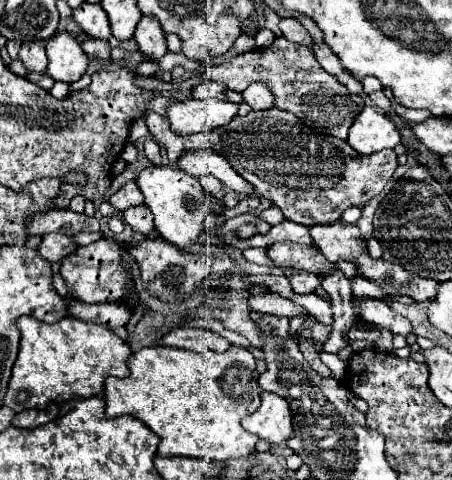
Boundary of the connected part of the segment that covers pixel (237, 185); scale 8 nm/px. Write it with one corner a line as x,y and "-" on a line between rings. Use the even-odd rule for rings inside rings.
188,153
188,157
180,159
180,169
190,173
192,177
202,177
202,175
214,175
218,177
226,187
238,193
254,195
252,183
242,179
230,165
220,157
220,153

